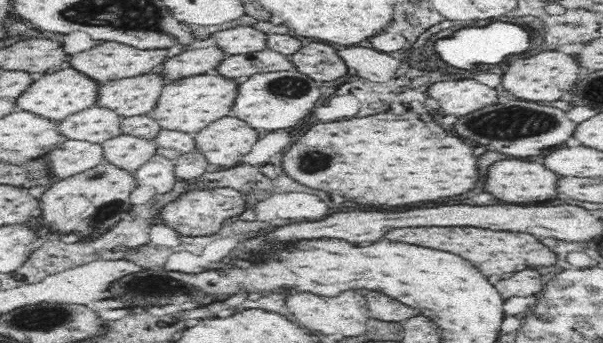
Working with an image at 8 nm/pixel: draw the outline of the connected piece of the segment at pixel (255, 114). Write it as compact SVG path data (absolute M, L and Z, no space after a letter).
M296 66L287 71L256 73L241 81L239 93L230 115L243 118L255 129L268 131L290 129L315 110L315 103L328 89L322 83L323 81L309 77Z

